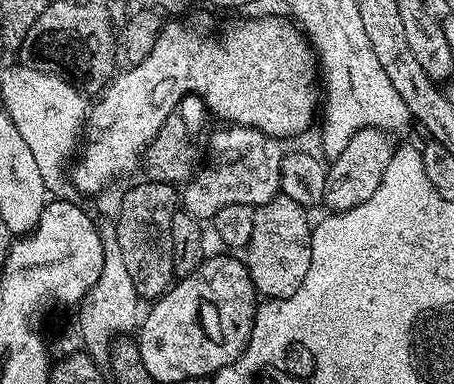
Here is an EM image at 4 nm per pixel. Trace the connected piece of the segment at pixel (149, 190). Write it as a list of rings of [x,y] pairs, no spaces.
[[[141,179],[138,185],[131,186],[121,197],[121,206],[115,218],[117,238],[138,298],[156,299],[174,284],[171,223],[178,211],[179,189],[176,184]]]

